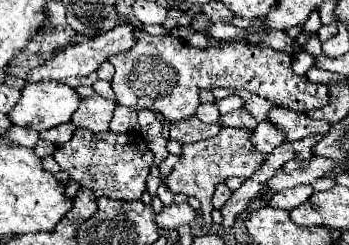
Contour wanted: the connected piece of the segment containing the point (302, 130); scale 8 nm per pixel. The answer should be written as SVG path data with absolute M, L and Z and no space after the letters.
M272 108L268 114L268 120L276 124L280 130L284 130L288 140L302 140L308 136L326 134L330 128L330 124L324 120L314 120L310 116L298 114L288 108Z

